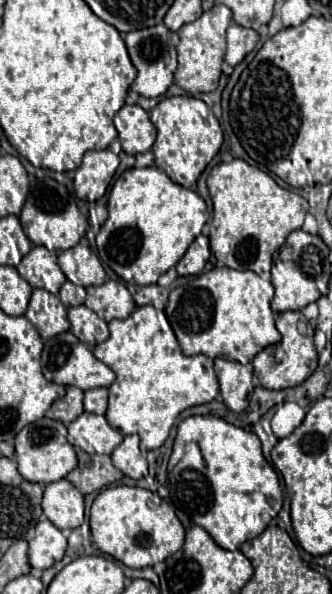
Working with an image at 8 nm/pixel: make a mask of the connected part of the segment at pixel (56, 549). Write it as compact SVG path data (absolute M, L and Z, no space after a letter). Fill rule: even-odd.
M45 516L35 526L35 538L29 542L29 564L45 570L65 556L67 538Z

